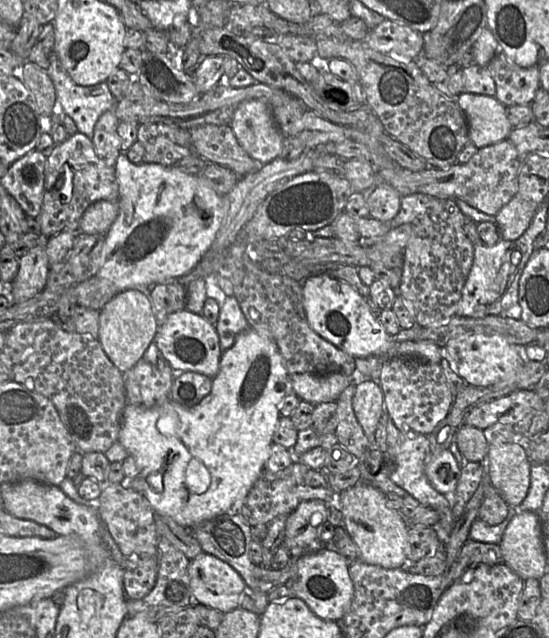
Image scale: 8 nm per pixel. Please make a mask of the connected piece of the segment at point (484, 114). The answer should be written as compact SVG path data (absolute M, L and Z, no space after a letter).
M462 92L456 101L467 119L469 140L478 149L507 139L513 130L506 106L494 96Z

